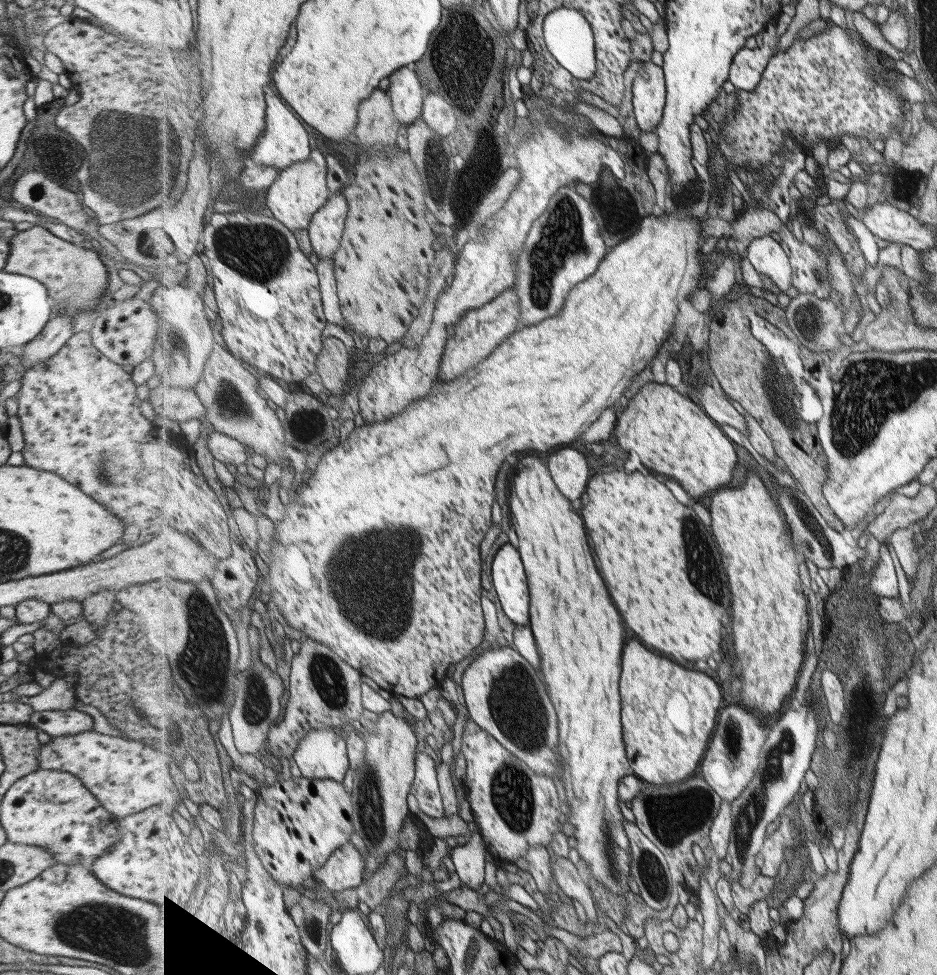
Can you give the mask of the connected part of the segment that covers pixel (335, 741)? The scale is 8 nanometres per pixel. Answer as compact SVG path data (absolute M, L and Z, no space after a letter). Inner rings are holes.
M312 730L299 743L293 758L300 772L309 778L343 782L351 769L348 744L333 730Z

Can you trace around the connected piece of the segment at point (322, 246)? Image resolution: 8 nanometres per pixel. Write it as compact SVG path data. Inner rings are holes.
M343 191L330 195L330 200L313 217L309 238L316 258L333 258L341 246L350 207Z

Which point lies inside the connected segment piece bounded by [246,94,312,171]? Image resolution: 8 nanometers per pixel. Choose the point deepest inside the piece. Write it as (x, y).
(286, 139)

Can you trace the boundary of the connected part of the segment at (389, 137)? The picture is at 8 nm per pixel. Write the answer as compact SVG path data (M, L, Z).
M375 90L359 107L355 136L364 149L381 151L384 146L395 145L401 125L393 112L393 102L387 90Z

